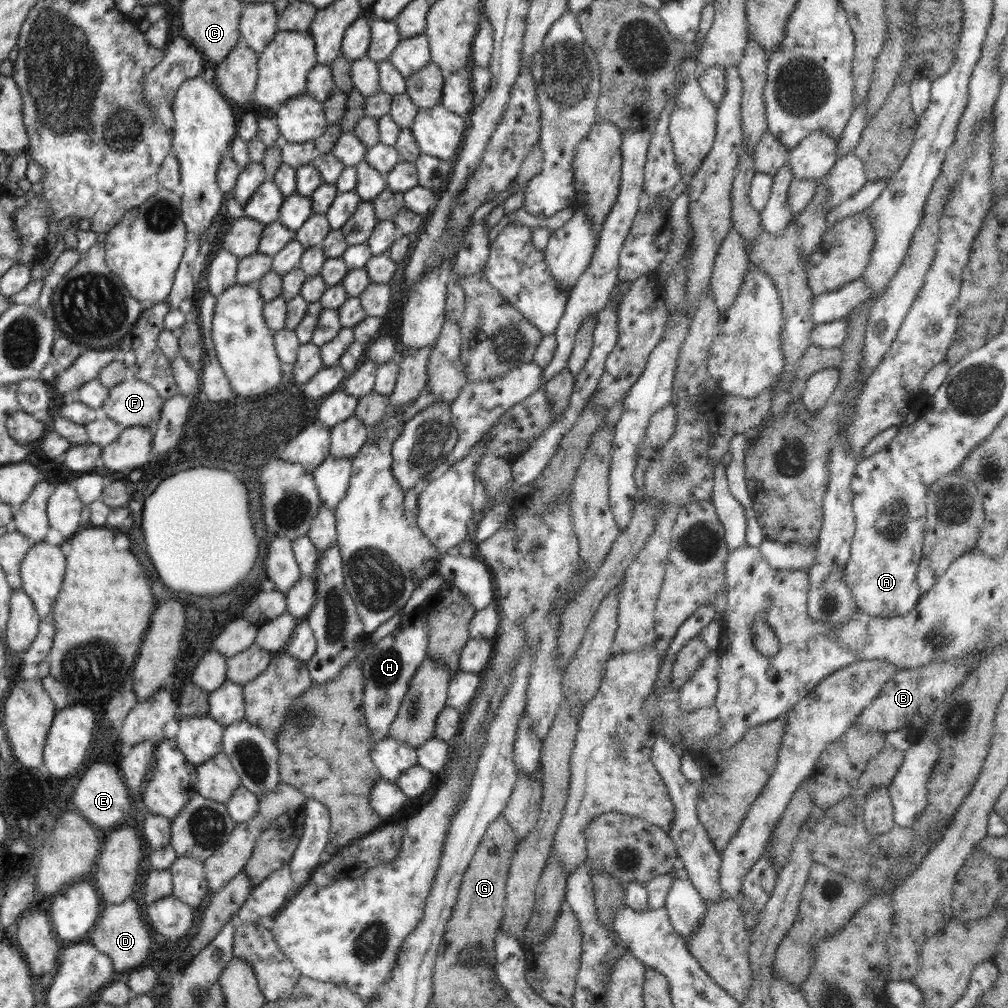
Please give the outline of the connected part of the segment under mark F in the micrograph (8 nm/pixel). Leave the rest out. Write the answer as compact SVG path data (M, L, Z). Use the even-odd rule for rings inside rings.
M129 377L109 388L99 412L125 427L149 427L160 418L164 403L151 384Z

